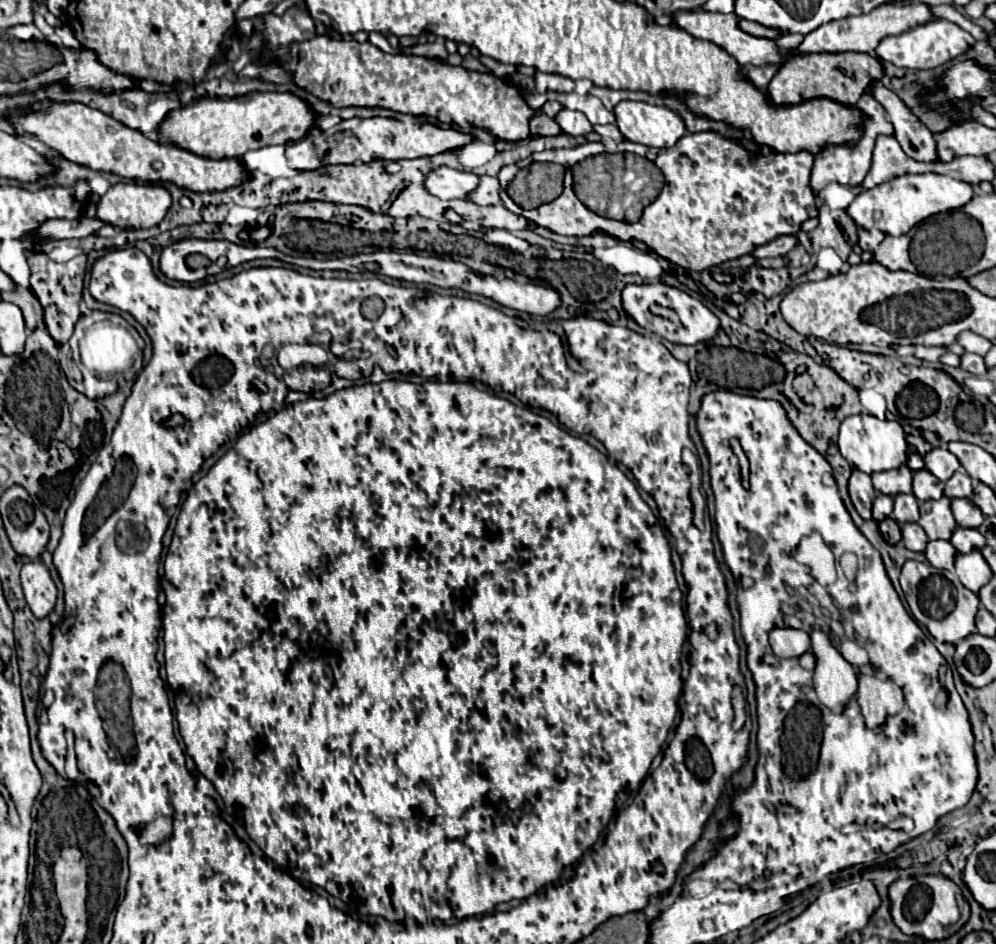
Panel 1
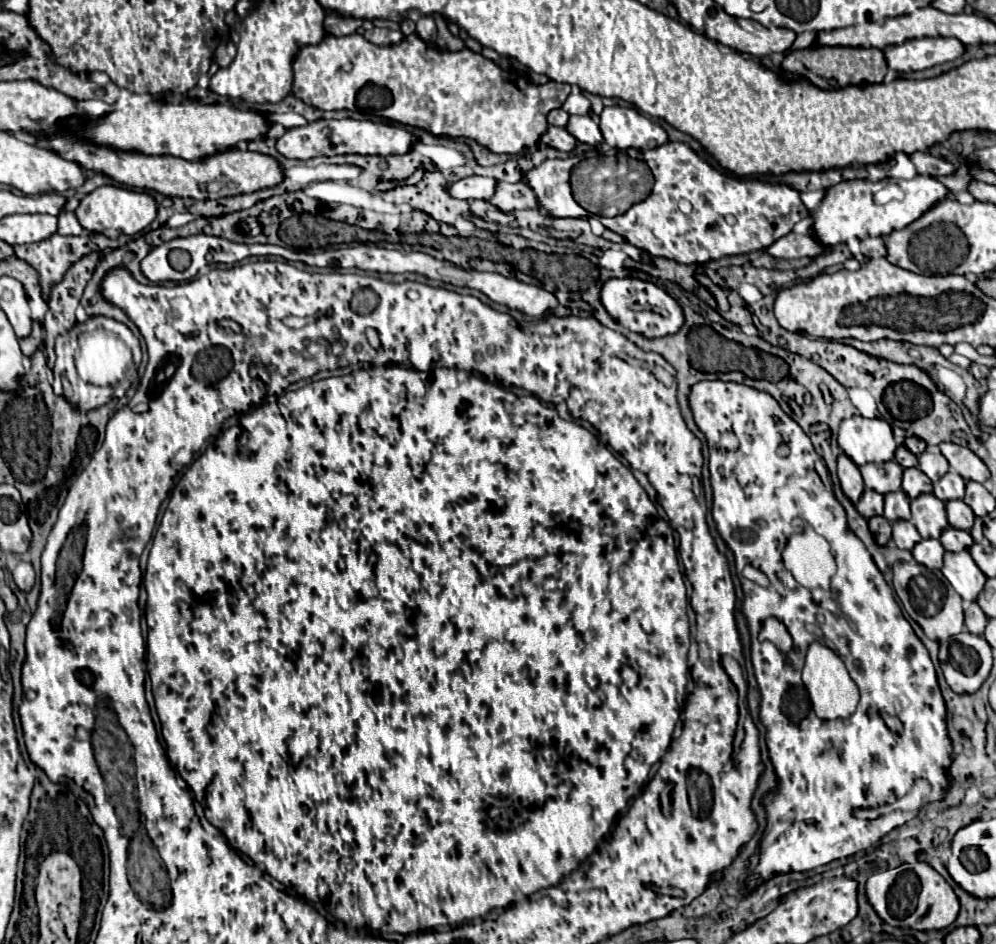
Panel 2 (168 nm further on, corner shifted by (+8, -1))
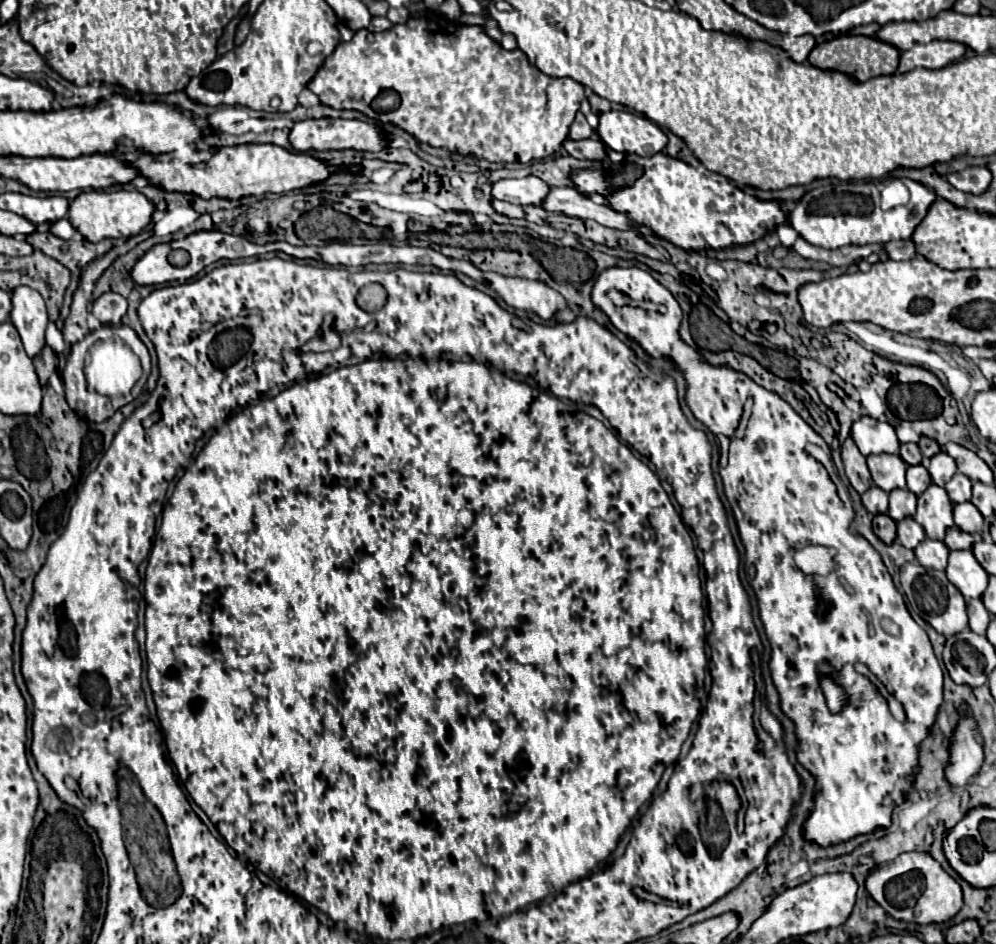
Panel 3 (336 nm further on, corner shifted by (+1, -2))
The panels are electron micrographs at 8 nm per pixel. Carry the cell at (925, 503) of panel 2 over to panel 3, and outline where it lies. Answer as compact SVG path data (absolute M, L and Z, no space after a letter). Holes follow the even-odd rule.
M932 484L918 496L918 512L914 520L924 528L930 540L944 540L946 530L954 524L952 508L948 494L944 488Z

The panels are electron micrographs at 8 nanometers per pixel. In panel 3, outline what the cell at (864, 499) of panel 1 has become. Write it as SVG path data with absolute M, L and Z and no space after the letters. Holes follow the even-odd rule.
M846 438L846 442L842 444L842 460L844 460L844 470L852 488L858 494L864 494L872 486L872 478L866 466L866 458L860 454L852 438Z

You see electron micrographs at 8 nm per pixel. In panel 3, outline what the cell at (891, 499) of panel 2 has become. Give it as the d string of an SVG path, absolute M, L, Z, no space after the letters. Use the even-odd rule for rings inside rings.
M892 490L888 514L896 522L906 518L906 516L914 516L916 514L916 496L910 490Z

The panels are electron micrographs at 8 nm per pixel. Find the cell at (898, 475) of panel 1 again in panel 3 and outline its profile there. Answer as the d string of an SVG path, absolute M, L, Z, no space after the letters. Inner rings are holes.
M878 454L868 458L868 468L874 484L884 492L906 488L906 462L898 454Z

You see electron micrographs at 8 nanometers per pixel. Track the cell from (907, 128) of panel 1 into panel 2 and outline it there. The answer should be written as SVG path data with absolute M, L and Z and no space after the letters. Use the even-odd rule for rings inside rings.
M917 151L917 153L913 153L909 159L915 163L915 167L917 167L917 171L919 171L921 175L937 177L937 175L953 175L953 173L955 173L955 169L953 169L951 163L939 161L937 157L931 157L929 153Z

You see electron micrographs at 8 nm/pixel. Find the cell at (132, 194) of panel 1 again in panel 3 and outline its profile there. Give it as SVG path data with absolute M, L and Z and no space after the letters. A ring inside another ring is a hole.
M114 190L114 192L82 192L68 210L70 224L84 234L90 242L100 242L104 238L130 238L140 234L152 220L154 204L136 190Z

